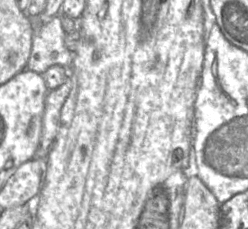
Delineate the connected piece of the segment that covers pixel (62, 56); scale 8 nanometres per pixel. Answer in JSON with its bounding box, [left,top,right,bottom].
[26,16,74,75]

